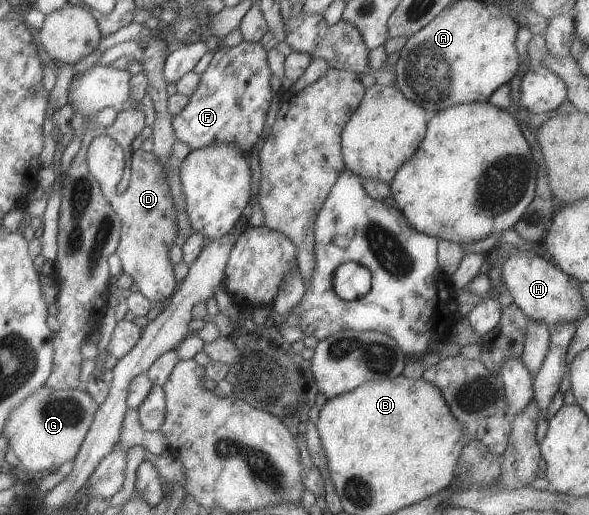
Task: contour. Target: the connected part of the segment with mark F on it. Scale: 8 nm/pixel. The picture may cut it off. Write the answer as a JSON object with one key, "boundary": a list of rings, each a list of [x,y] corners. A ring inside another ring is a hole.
{"boundary":[[[242,40],[231,48],[217,45],[208,67],[199,75],[198,87],[189,97],[188,105],[171,117],[176,140],[188,145],[191,150],[208,147],[216,141],[232,141],[242,153],[250,154],[262,132],[273,97],[266,53],[260,42]]]}

